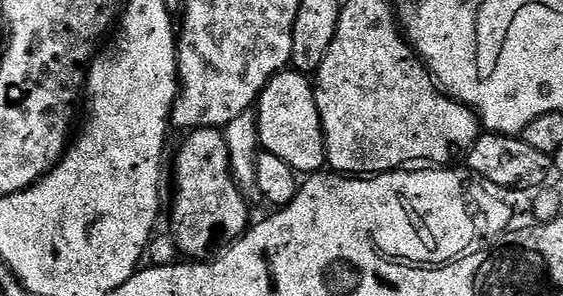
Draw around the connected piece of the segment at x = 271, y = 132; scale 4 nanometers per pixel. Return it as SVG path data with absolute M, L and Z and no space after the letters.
M297 71L276 74L256 102L258 143L265 152L284 159L299 175L320 173L327 168L326 140L320 111L316 107L311 78Z

